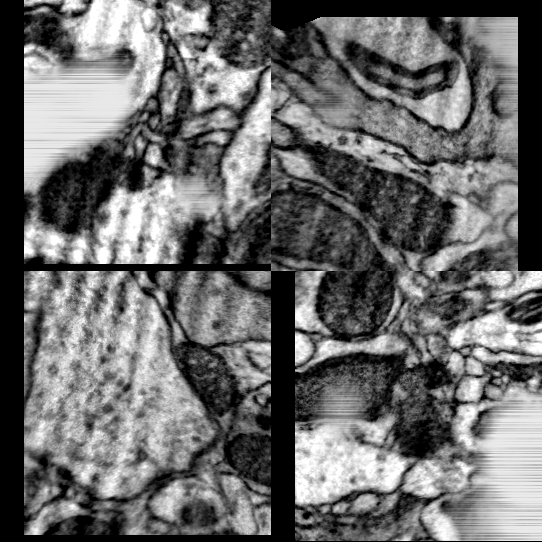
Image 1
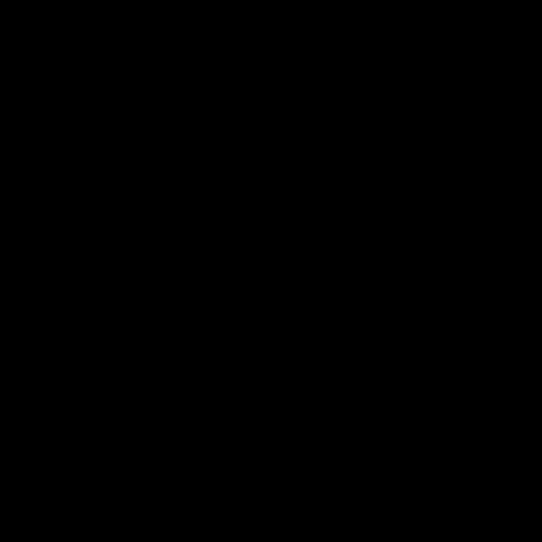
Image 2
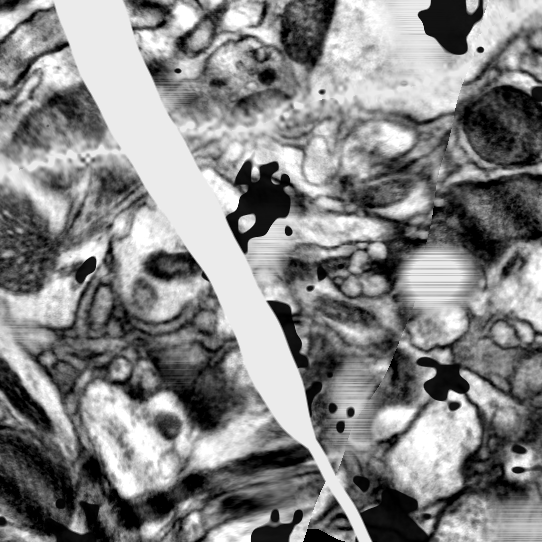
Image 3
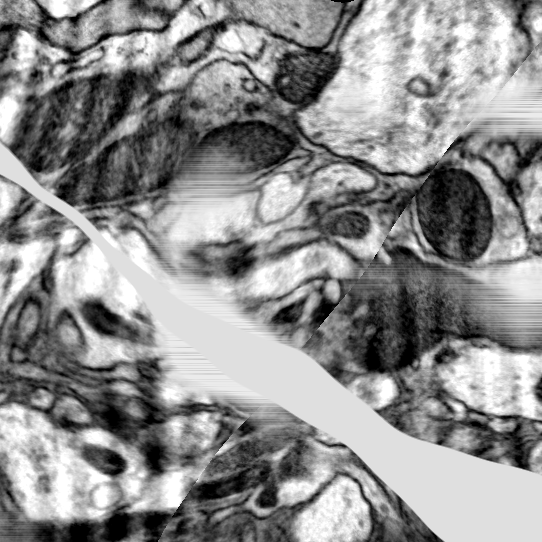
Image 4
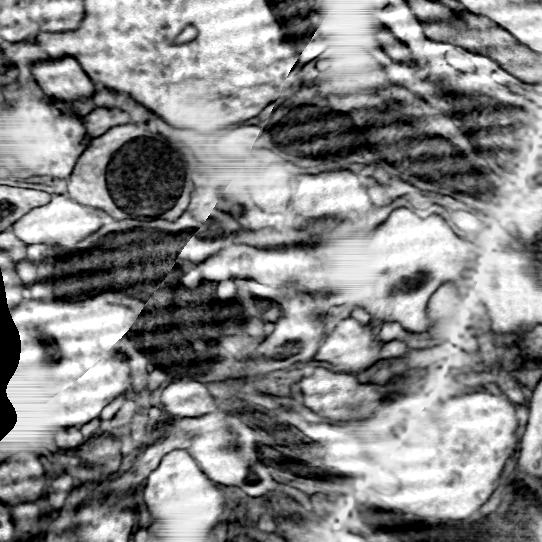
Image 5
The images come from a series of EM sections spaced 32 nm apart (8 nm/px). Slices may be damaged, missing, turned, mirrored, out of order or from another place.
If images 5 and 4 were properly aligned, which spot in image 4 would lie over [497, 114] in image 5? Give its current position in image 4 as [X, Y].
[87, 97]

